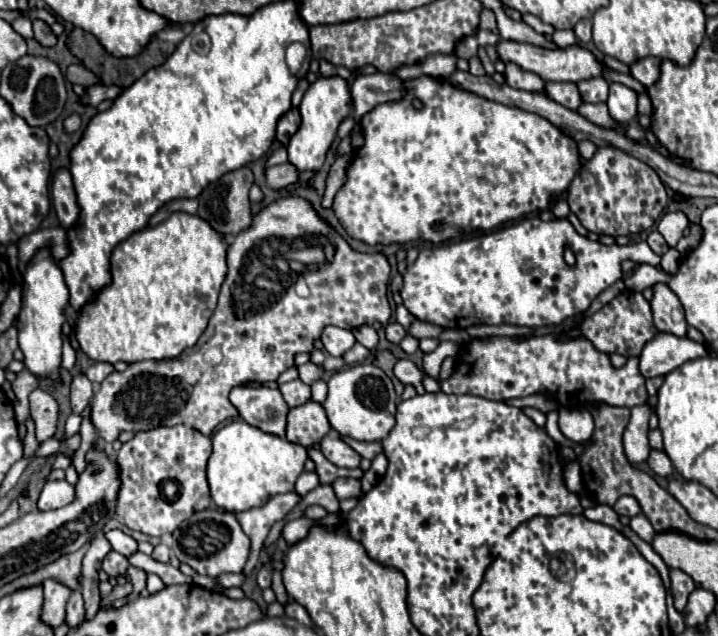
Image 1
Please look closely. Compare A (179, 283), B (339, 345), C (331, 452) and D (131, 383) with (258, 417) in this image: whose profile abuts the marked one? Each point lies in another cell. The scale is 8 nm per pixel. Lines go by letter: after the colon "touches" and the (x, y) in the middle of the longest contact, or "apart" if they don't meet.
A: apart
B: apart
C: apart
D: touches (231, 401)

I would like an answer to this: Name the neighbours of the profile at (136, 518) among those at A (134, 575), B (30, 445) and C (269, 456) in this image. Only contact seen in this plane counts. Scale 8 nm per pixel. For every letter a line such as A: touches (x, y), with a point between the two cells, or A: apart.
A: apart
B: apart
C: touches (204, 471)

